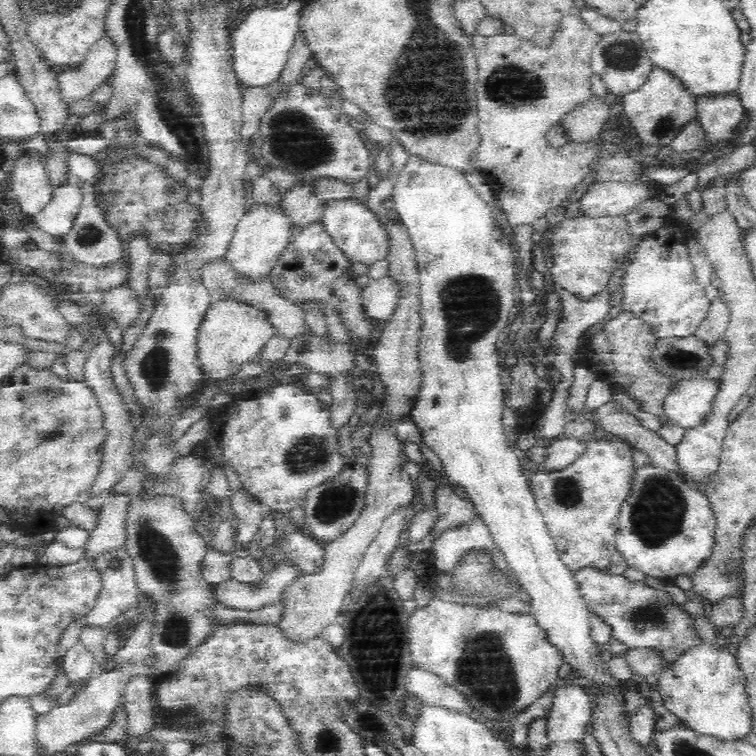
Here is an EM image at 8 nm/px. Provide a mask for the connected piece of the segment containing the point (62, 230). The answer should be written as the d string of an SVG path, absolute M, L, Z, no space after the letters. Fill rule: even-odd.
M64 181L53 188L51 199L32 216L36 228L57 238L68 234L72 228L83 192L78 184Z

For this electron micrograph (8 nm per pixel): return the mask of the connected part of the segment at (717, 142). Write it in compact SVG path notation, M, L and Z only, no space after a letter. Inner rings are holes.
M735 92L722 96L704 94L704 97L697 99L695 114L704 133L698 148L703 154L713 152L716 157L726 156L742 145L738 128L744 120L744 111Z

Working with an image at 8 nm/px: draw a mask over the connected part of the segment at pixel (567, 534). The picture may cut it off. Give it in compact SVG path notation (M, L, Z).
M604 432L589 434L581 440L583 451L568 466L557 471L531 472L529 479L530 490L535 498L537 509L542 513L547 531L553 538L557 552L562 562L573 572L580 567L596 567L606 570L612 565L612 556L616 547L616 534L620 530L620 514L623 502L626 502L632 494L636 465L632 459L630 444L619 442Z

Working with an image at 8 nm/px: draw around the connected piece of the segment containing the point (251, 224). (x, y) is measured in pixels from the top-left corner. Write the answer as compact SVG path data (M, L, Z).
M264 202L249 203L248 209L237 224L234 238L224 257L228 257L235 270L243 276L260 280L271 274L272 267L278 263L280 254L292 242L294 237L292 228L294 228L292 217L284 211L281 202L273 205Z

